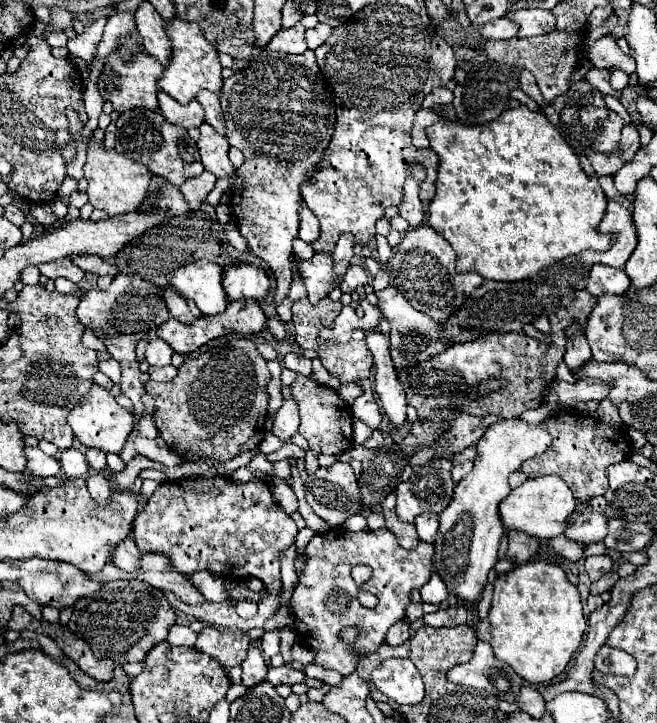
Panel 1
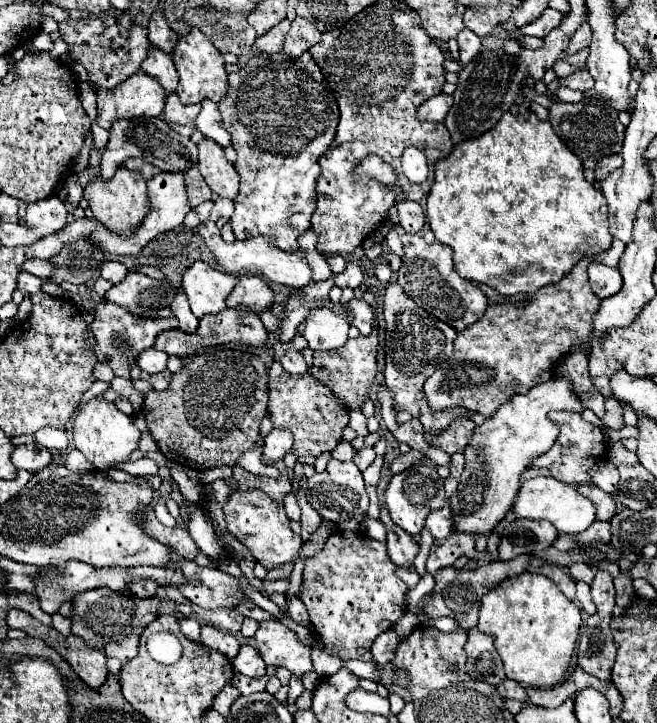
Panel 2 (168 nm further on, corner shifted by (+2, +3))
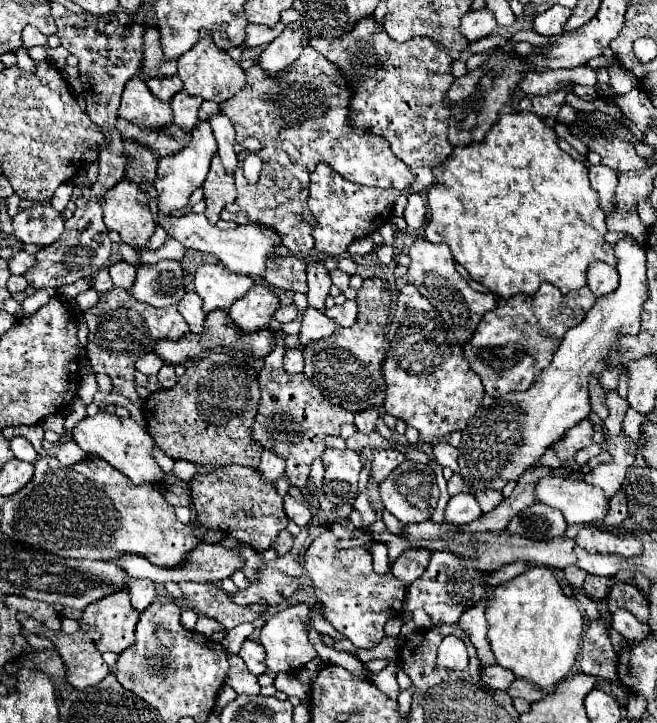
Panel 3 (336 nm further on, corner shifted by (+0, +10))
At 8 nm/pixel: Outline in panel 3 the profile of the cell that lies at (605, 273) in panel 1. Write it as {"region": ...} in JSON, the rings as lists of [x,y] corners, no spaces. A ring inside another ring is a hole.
{"region":[[[593,262],[587,270],[587,286],[595,296],[605,296],[613,292],[619,284],[617,268],[605,262]]]}

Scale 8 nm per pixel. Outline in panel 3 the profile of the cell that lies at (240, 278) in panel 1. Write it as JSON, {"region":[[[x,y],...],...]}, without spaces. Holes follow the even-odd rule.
{"region":[[[253,284],[251,290],[235,300],[229,308],[231,320],[245,332],[267,328],[273,312],[279,308],[279,298],[267,284]]]}

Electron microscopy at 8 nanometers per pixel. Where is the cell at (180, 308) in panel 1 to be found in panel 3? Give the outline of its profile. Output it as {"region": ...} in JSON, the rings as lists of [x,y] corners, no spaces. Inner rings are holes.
{"region":[[[187,292],[179,300],[177,306],[179,306],[179,312],[183,314],[183,318],[187,320],[191,332],[201,332],[203,322],[205,322],[205,312],[201,310],[201,298],[197,296],[197,292]]]}

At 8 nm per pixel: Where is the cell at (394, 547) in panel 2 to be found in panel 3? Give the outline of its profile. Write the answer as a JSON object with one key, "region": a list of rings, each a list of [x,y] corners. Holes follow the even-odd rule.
{"region":[[[407,548],[403,550],[403,554],[393,562],[391,572],[403,580],[405,584],[415,582],[417,578],[423,576],[423,572],[427,570],[427,562],[429,562],[431,552],[427,548]]]}

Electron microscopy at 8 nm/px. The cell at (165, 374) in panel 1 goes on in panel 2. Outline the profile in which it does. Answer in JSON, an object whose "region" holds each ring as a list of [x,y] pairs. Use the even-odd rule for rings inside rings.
{"region":[[[161,371],[161,373],[149,377],[149,383],[151,383],[153,389],[157,389],[157,391],[163,391],[165,387],[169,387],[169,381],[171,381],[171,373],[169,373],[169,371]]]}

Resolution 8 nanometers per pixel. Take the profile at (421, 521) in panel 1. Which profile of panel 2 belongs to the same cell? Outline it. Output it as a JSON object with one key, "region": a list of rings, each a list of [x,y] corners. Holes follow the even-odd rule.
{"region":[[[445,505],[443,509],[437,509],[435,513],[429,513],[425,527],[431,531],[431,535],[435,539],[449,537],[453,533],[453,513],[451,513],[449,505]]]}

